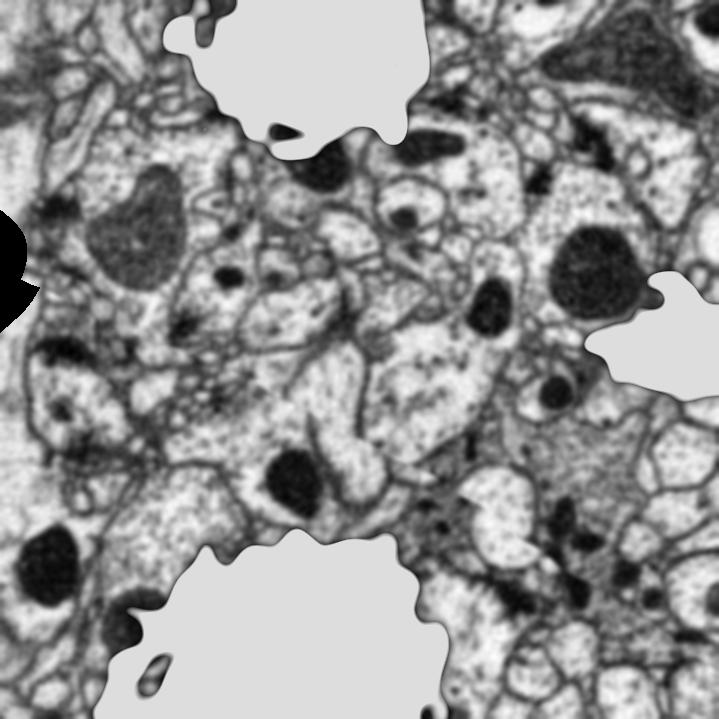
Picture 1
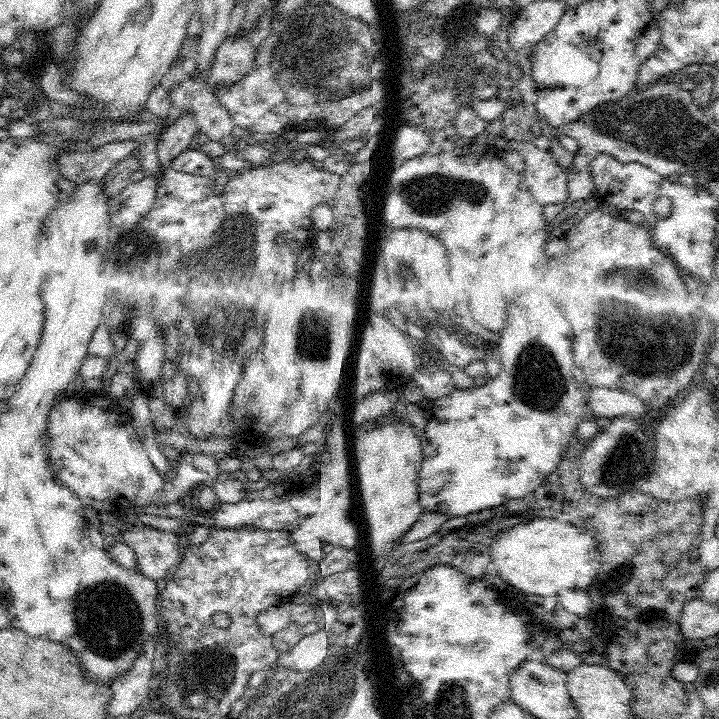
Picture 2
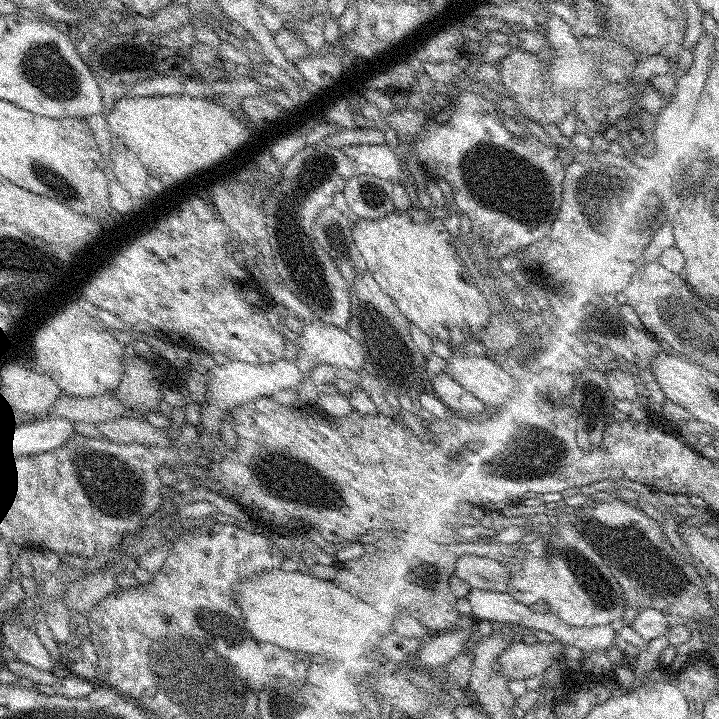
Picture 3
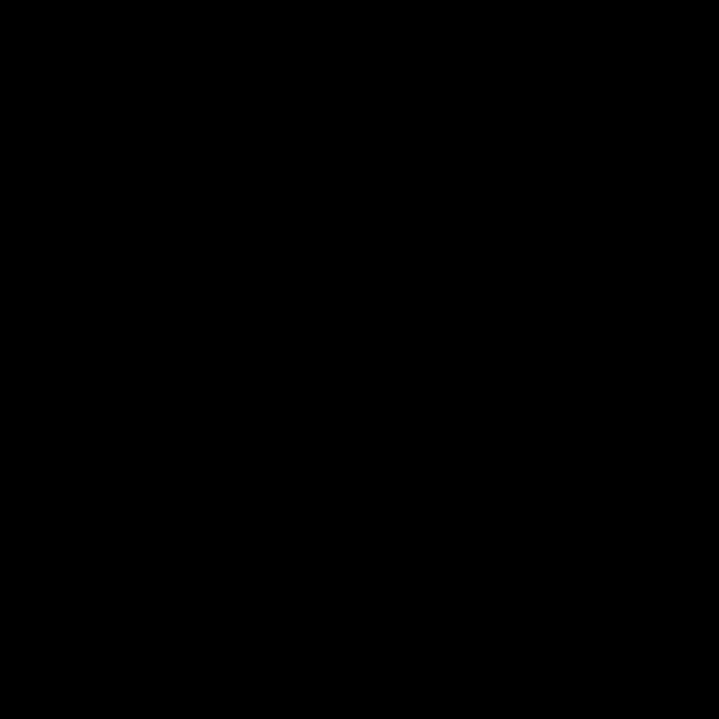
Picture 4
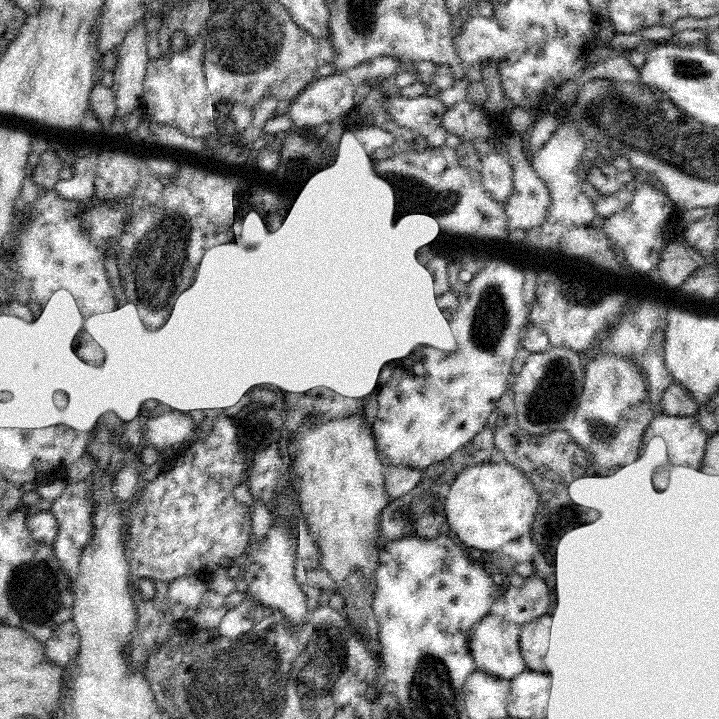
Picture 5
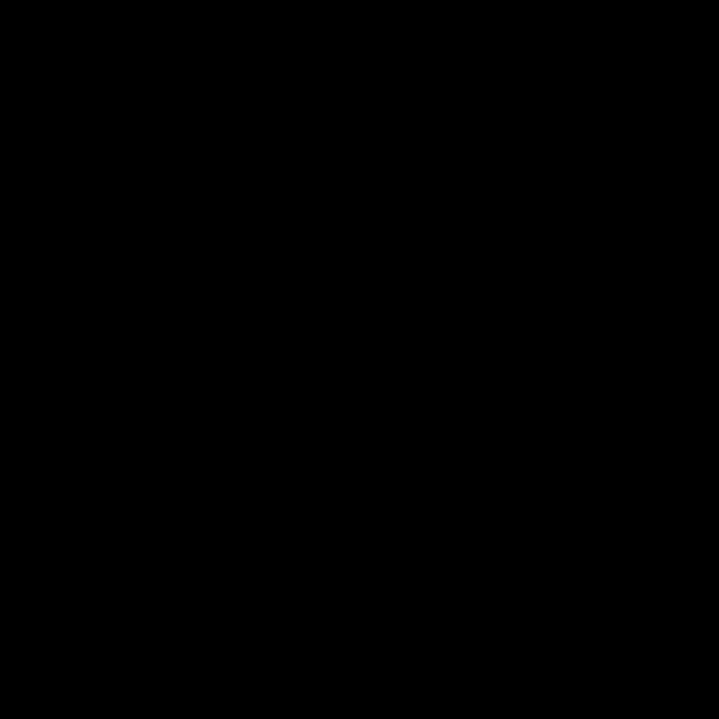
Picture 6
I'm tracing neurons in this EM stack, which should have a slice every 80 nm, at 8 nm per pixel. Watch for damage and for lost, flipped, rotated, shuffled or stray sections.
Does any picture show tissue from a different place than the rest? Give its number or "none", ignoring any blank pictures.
3

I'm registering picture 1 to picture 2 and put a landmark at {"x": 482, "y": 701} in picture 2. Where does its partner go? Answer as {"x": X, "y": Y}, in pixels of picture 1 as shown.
{"x": 482, "y": 703}

